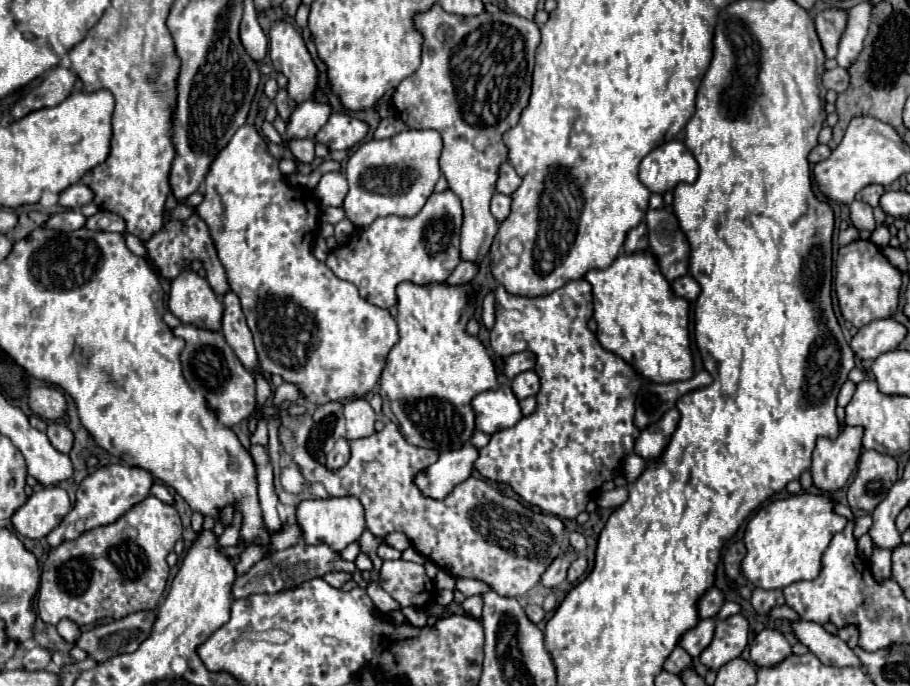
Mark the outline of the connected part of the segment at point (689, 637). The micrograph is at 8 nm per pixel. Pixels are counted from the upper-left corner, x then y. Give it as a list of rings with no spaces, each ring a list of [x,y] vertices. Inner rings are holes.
[[[700,619],[696,623],[696,627],[688,629],[682,637],[680,637],[680,645],[688,651],[688,655],[692,659],[696,659],[712,641],[714,637],[714,619]]]

